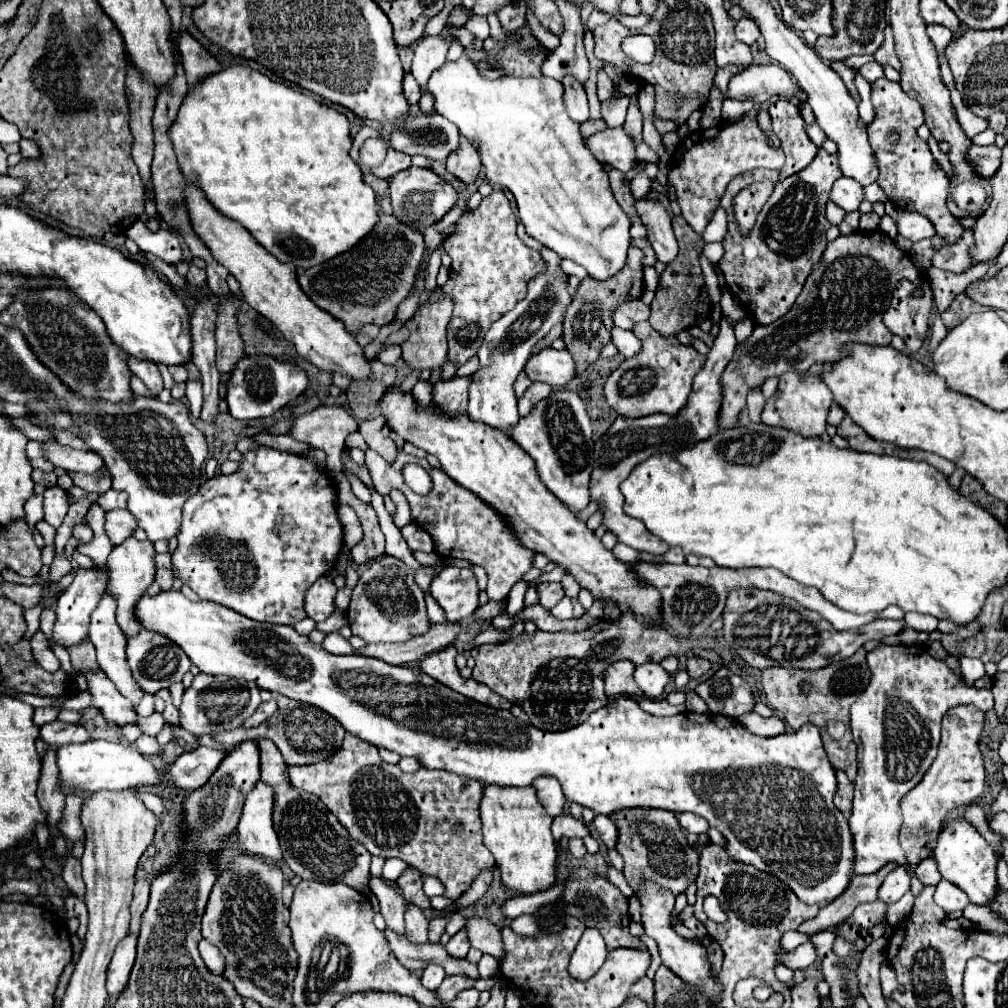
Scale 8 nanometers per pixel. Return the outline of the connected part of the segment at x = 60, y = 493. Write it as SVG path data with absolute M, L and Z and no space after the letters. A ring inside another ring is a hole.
M48 487L44 491L44 521L50 523L54 529L58 529L68 513L68 493L64 489Z

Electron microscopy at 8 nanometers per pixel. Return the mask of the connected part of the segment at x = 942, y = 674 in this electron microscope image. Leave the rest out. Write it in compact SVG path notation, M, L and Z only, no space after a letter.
M880 645L866 655L866 661L872 679L850 709L852 715L850 729L858 745L858 777L854 781L856 785L854 809L848 819L854 837L856 875L876 873L890 861L896 861L900 865L904 863L904 851L898 843L898 831L902 827L900 799L920 783L920 779L936 759L936 751L940 743L940 721L944 713L956 705L974 705L980 707L982 711L994 707L994 697L990 691L966 687L964 681L958 679L944 661L932 657L924 645Z

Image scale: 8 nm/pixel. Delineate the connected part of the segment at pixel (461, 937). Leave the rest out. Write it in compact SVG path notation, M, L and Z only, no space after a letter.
M460 929L446 945L446 951L452 955L452 957L466 957L470 949L470 943L468 943L468 937L466 937L466 931Z

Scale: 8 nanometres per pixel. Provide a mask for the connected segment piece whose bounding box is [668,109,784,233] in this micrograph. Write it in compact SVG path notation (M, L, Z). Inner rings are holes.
M752 109L736 125L698 129L692 135L688 135L672 155L668 183L676 189L676 199L682 209L682 217L696 233L702 233L704 227L710 223L716 207L720 205L720 199L728 183L736 175L756 167L782 169L782 165L784 153L768 143L768 135L758 125L756 109Z

